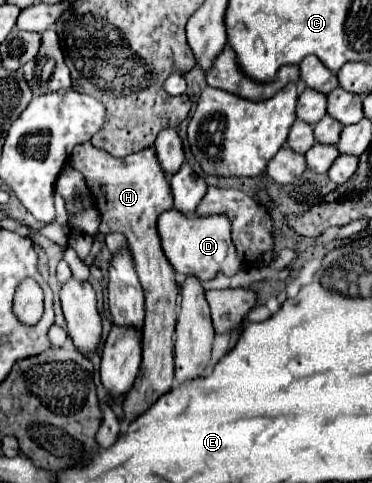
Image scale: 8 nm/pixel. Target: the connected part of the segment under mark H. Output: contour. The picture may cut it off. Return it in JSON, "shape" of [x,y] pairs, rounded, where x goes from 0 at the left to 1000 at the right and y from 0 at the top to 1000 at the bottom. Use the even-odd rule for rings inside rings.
{"shape":[[[242,294],[210,298],[194,315],[194,335],[210,356],[231,364],[253,427],[274,443],[269,484],[323,480],[349,497],[366,563],[392,613],[392,675],[382,683],[382,758],[376,774],[339,816],[328,845],[360,865],[392,853],[430,820],[468,799],[468,671],[473,671],[473,567],[457,559],[457,542],[435,526],[419,455],[435,439],[462,431],[462,402],[452,369],[435,360],[409,306],[376,311],[339,327],[306,327],[285,311],[247,302]]]}

